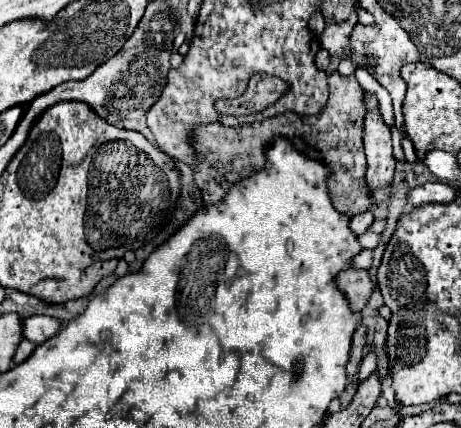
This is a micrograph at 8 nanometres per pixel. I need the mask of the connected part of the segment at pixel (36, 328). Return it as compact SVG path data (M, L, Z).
M31 316L23 320L23 336L35 344L43 344L61 330L61 320L51 316Z

